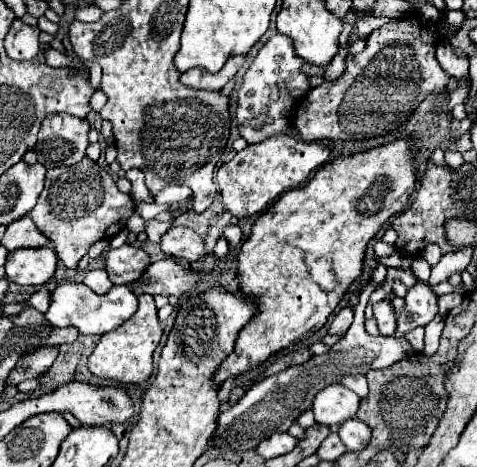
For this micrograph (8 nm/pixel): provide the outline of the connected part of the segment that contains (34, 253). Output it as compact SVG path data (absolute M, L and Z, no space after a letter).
M52 247L42 249L16 249L8 253L6 259L6 279L28 287L28 285L44 285L52 279L58 265L58 257Z

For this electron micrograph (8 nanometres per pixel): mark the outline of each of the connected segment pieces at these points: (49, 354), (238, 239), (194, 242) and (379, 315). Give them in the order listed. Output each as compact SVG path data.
M38 347L38 351L30 351L30 355L22 355L22 359L18 361L18 367L14 367L6 383L16 385L24 379L36 379L44 375L54 363L56 355L58 355L58 347Z
M228 225L228 227L224 229L224 237L226 237L228 243L234 245L234 247L242 243L242 231L240 231L238 225Z
M172 227L168 229L162 239L160 239L160 249L162 253L176 257L176 259L186 259L186 261L198 261L200 257L206 255L204 251L204 241L198 233L194 233L188 227Z
M390 301L374 303L374 317L378 321L378 329L382 335L394 335L396 315L394 315L394 307L390 307Z

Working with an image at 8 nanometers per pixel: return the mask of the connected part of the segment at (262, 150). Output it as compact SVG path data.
M274 135L258 145L248 145L244 151L238 151L230 163L218 169L224 209L238 219L260 215L282 193L302 187L306 179L328 161L328 155L330 149L324 143L306 143L292 135Z

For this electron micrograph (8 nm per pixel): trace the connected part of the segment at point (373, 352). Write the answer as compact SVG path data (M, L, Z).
M376 265L372 273L372 285L368 285L359 295L359 302L354 309L354 323L348 333L326 353L310 357L302 365L288 367L276 375L270 375L258 383L254 383L246 395L232 405L230 409L218 415L218 427L210 447L214 449L234 449L234 451L248 451L256 447L262 439L268 439L272 433L284 433L290 425L298 419L300 413L312 407L312 401L318 391L326 385L340 383L340 377L346 375L366 375L370 369L386 369L412 353L410 343L404 337L372 337L364 329L364 311L368 304L370 293L374 287L382 285L386 279L386 267Z

